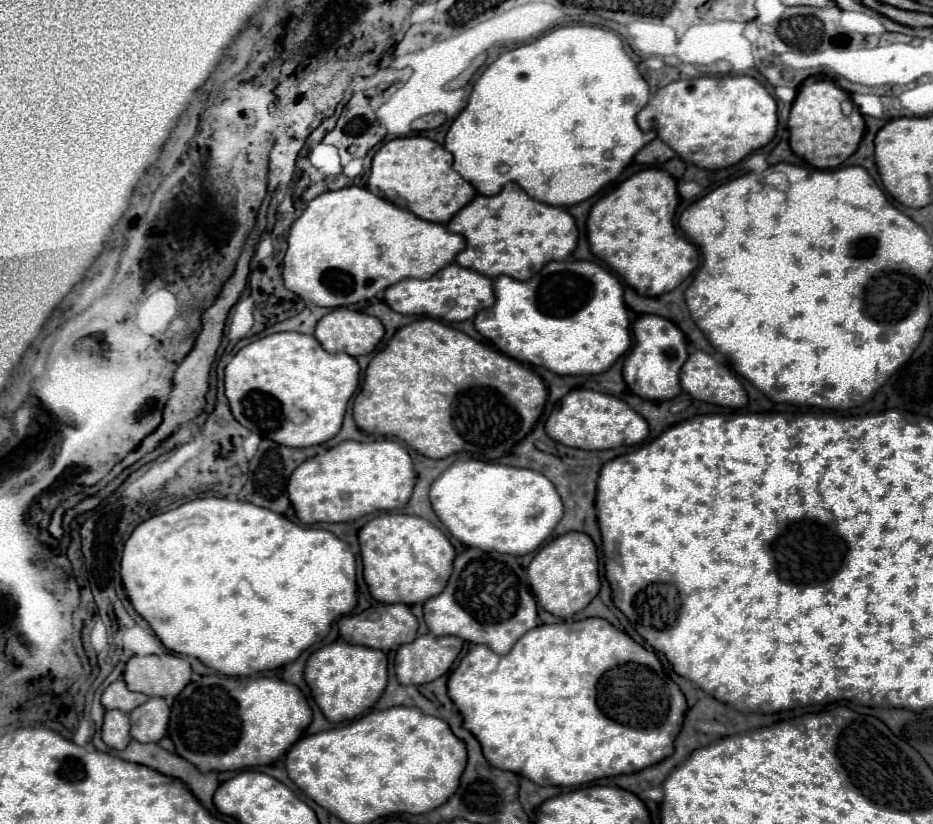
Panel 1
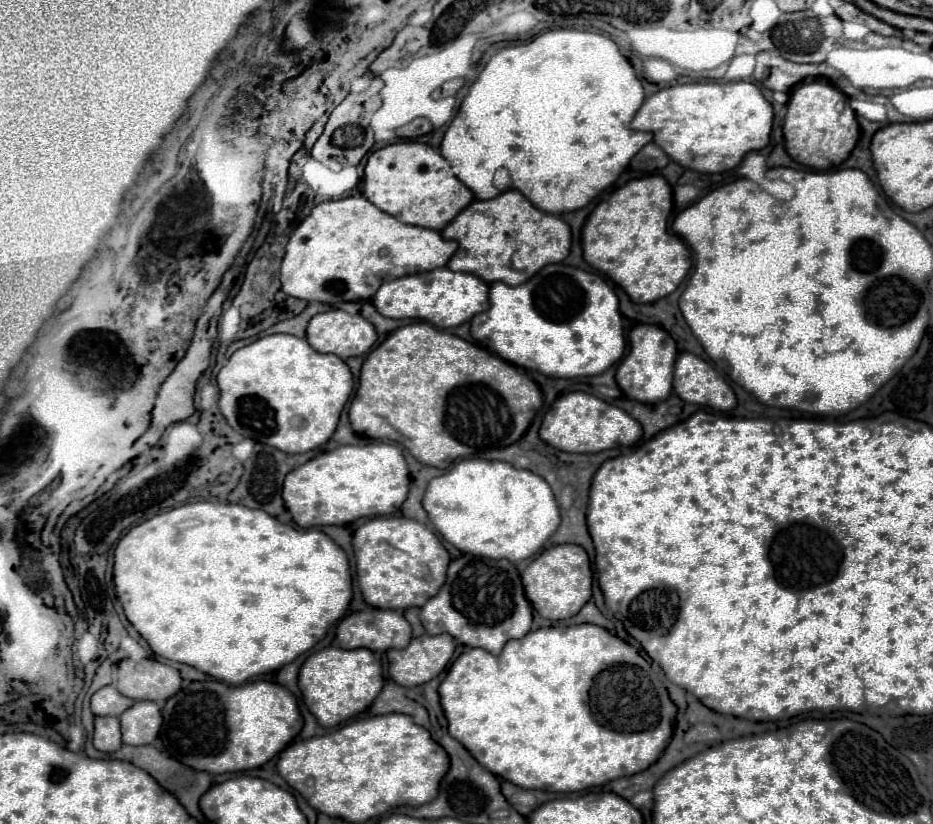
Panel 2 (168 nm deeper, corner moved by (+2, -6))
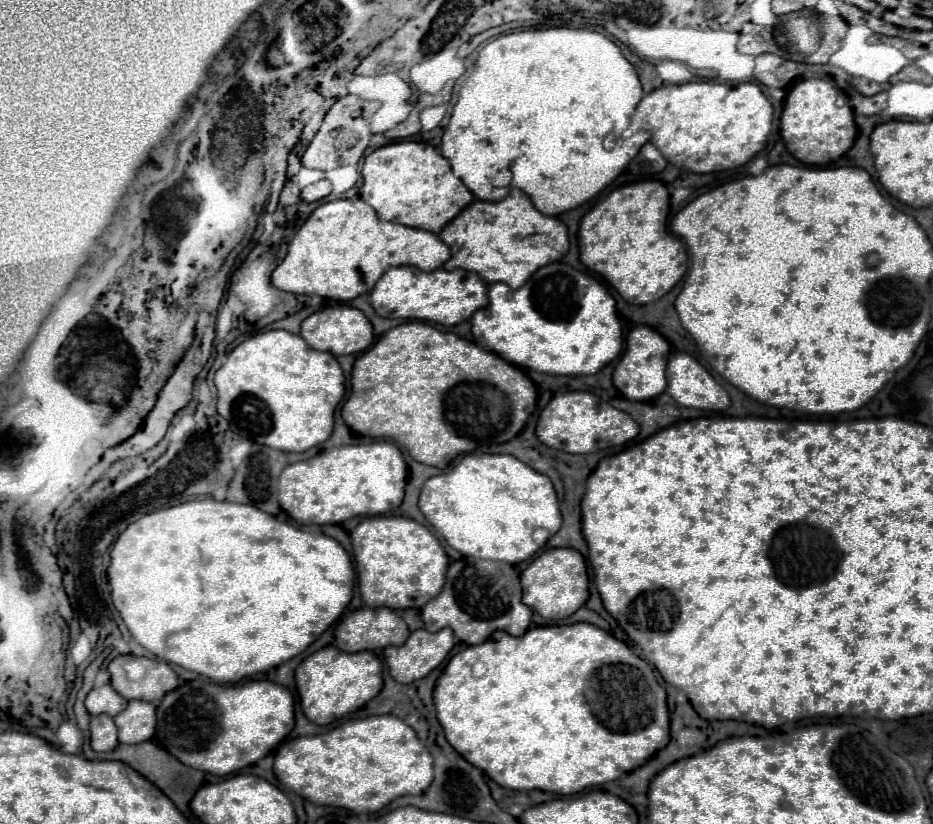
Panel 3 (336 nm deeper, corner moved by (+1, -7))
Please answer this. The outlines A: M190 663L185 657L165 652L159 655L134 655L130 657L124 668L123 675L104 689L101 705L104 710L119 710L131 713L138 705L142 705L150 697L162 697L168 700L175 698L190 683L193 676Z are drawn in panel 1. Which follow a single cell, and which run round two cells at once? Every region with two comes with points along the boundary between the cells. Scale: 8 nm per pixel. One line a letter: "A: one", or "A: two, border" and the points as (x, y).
A: two, border (122, 677), (128, 688), (143, 692), (149, 697)

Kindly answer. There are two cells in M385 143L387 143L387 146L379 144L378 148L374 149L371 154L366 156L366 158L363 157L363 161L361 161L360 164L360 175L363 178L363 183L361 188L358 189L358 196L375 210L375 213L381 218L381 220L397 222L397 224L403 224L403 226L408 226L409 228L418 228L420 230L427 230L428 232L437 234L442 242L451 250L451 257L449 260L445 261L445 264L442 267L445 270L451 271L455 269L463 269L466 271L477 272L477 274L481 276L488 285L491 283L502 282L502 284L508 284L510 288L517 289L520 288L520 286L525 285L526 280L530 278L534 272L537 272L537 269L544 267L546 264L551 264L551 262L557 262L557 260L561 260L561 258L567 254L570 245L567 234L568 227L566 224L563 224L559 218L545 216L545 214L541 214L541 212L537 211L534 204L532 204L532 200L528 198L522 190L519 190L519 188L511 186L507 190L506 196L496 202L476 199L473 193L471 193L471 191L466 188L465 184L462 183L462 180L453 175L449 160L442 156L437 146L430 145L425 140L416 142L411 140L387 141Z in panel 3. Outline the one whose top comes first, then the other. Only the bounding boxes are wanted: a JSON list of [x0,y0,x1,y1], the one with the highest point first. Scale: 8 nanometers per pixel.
[[358,140,474,235],[438,186,570,289]]

